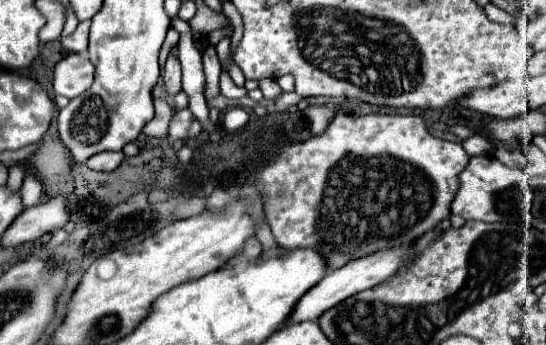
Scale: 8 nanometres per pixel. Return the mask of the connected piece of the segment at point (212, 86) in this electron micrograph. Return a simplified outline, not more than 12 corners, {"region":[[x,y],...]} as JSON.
{"region":[[208,45],[202,53],[206,99],[218,95],[220,61]]}

